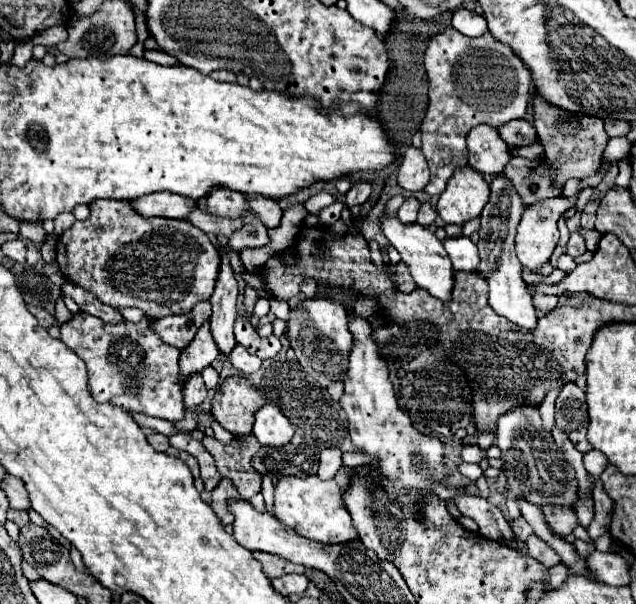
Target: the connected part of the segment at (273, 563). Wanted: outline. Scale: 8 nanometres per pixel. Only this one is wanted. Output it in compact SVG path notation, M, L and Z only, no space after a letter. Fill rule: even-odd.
M252 552L252 556L262 564L264 574L266 574L268 578L278 578L278 576L282 576L282 574L286 574L286 572L304 574L304 566L292 564L292 562L288 562L288 560L284 560L284 558L278 558L278 556L274 556L274 554Z

